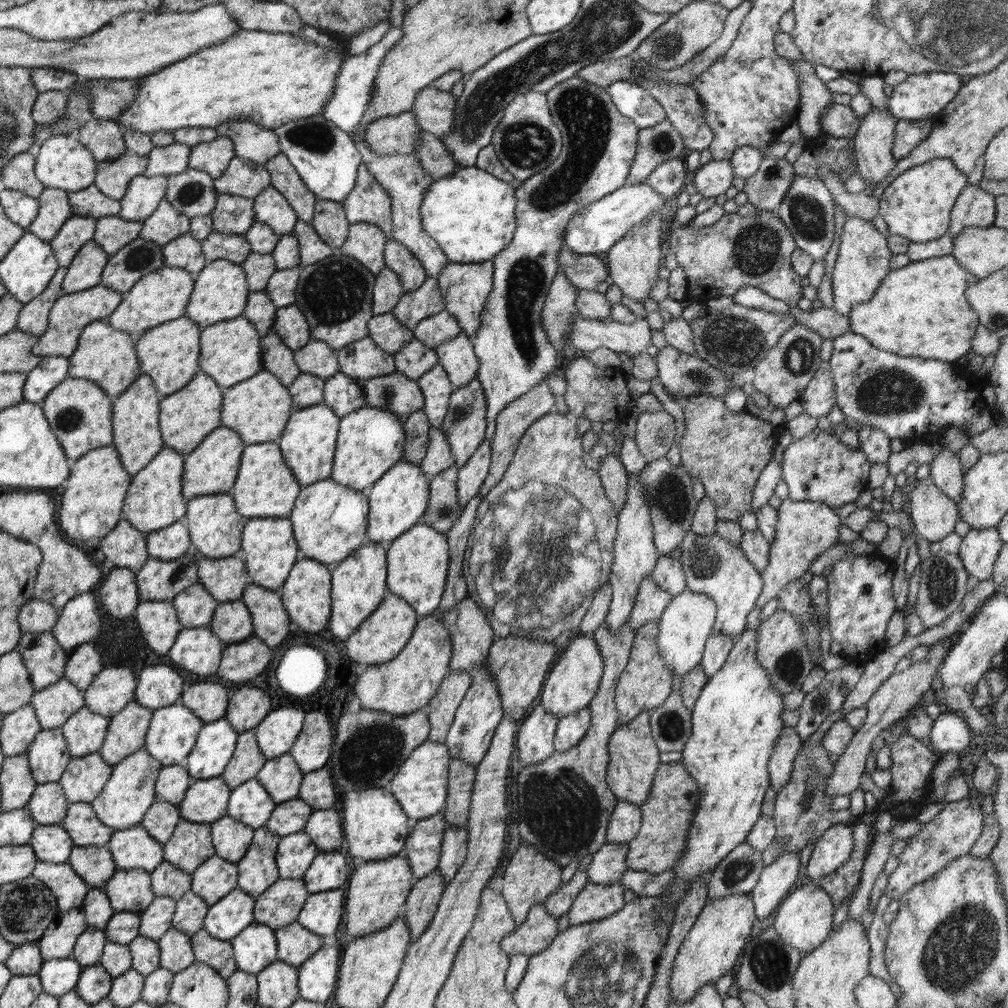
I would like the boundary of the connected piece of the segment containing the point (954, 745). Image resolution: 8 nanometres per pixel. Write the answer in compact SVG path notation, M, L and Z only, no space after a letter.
M950 712L939 713L933 719L927 743L939 756L948 751L961 754L966 751L973 735L974 732L963 718Z

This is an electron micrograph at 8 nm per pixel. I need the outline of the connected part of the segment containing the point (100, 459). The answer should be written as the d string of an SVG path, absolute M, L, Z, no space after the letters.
M106 445L89 450L70 469L57 517L57 525L64 536L81 542L103 538L119 523L126 492L133 478L122 466L119 456L113 445Z

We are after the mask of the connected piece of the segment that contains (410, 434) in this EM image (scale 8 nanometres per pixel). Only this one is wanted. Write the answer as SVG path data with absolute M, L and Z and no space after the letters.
M423 409L413 412L411 415L407 416L404 419L403 434L406 435L406 438L403 442L402 460L418 465L422 464L429 443L430 427L430 423L428 422L428 419L426 418L426 413L423 411Z

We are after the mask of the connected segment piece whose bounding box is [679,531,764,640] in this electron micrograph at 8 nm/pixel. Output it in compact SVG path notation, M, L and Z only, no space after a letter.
M686 531L679 547L682 550L680 563L686 577L686 587L691 592L704 594L716 604L718 616L712 628L713 634L726 634L736 640L745 632L747 616L755 608L764 588L761 574L738 545L728 542L718 533L697 535Z

